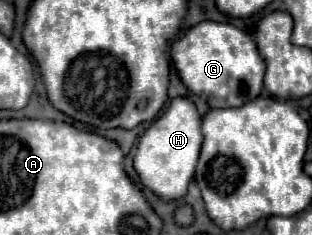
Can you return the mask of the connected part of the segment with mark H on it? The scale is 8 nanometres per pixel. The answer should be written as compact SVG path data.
M186 96L174 98L170 106L162 112L162 116L152 122L152 126L142 134L138 142L138 150L134 154L134 168L140 174L142 184L154 190L162 200L182 198L186 194L188 182L194 176L200 144L202 144L200 114L194 102Z

